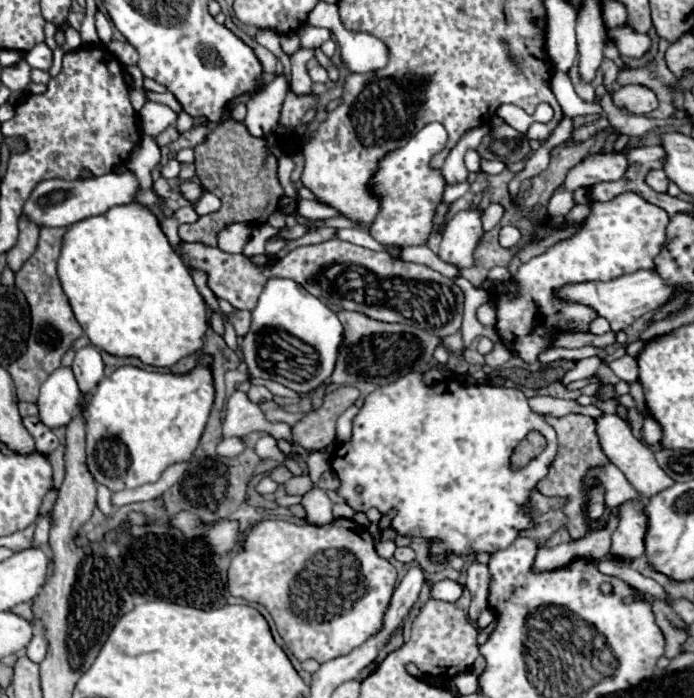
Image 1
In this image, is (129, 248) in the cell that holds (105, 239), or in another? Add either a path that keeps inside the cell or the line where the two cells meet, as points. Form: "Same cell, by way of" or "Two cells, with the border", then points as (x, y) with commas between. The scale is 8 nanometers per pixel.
Same cell, by way of (117, 241)

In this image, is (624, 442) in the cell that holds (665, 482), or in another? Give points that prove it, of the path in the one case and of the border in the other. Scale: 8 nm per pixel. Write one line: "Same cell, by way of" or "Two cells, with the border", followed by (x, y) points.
Same cell, by way of (644, 463)

